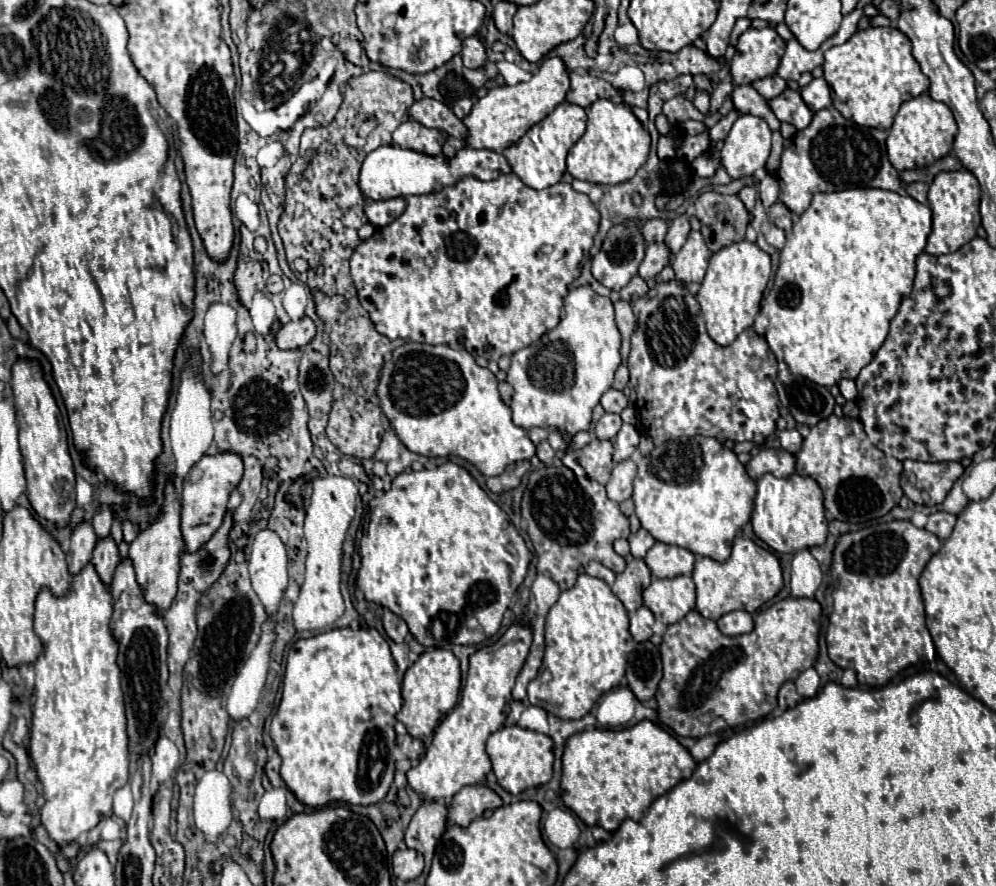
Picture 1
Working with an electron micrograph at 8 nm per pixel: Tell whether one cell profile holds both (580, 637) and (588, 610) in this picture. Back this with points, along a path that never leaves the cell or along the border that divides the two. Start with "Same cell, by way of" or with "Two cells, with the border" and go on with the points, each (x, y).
Same cell, by way of (577, 611)

